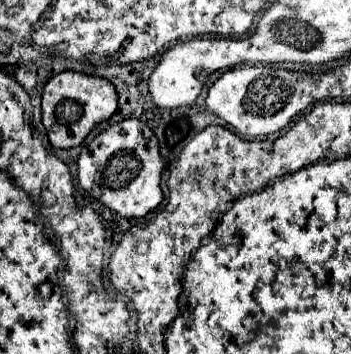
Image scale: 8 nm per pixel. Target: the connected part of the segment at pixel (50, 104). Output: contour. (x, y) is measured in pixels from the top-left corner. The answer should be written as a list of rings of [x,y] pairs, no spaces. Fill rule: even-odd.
[[[65,70],[53,78],[43,88],[43,126],[53,148],[73,148],[79,146],[85,136],[103,120],[107,120],[117,110],[115,86],[99,76],[89,76],[83,72]]]

